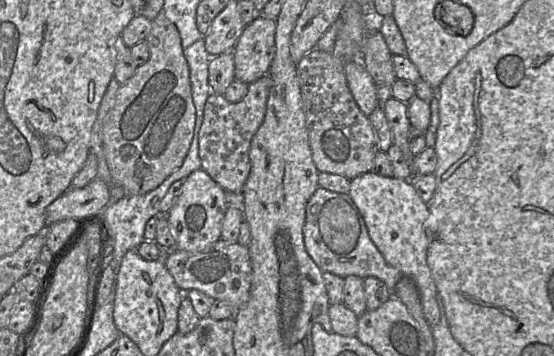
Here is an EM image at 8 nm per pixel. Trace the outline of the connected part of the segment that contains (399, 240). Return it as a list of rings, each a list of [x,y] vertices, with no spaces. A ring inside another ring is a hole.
[[[373,171],[350,179],[349,196],[358,207],[371,241],[386,263],[410,278],[418,288],[423,313],[430,328],[440,322],[437,289],[427,264],[428,239],[424,224],[430,217],[427,203],[417,193],[412,182],[395,177],[384,177]]]

